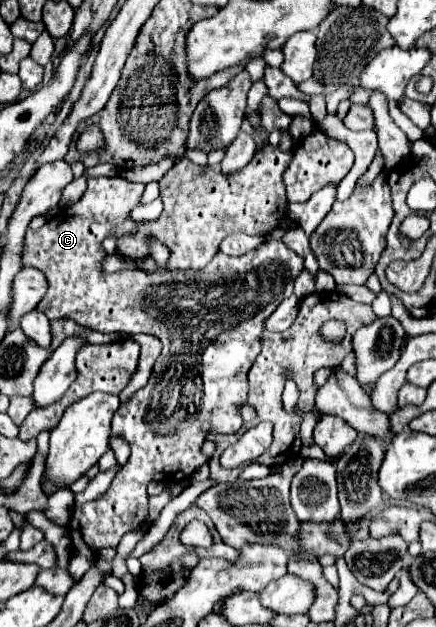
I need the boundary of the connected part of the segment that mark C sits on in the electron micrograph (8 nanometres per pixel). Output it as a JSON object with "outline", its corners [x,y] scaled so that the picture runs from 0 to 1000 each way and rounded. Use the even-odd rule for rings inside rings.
{"outline":[[[202,282],[202,301],[193,305],[188,317],[179,324],[170,324],[165,330],[156,333],[142,333],[133,337],[101,362],[92,362],[87,368],[73,368],[64,365],[60,372],[60,388],[55,388],[55,404],[50,404],[50,413],[55,413],[55,424],[83,426],[92,429],[106,445],[110,445],[110,467],[101,470],[101,477],[87,483],[87,493],[110,506],[110,509],[165,509],[174,512],[179,518],[188,522],[211,522],[211,525],[225,525],[229,531],[294,531],[294,534],[307,534],[312,531],[312,496],[330,496],[339,506],[344,506],[344,522],[349,525],[330,525],[330,531],[339,534],[353,534],[372,544],[376,557],[372,557],[372,566],[362,569],[358,582],[353,582],[353,592],[339,604],[339,614],[326,617],[321,624],[312,624],[289,643],[275,643],[271,656],[261,659],[261,668],[255,673],[255,697],[273,694],[284,697],[298,710],[300,724],[289,737],[289,742],[280,742],[266,754],[266,761],[257,764],[257,774],[252,780],[220,799],[202,802],[202,805],[179,805],[174,809],[174,818],[170,818],[170,834],[179,837],[179,850],[183,850],[183,872],[174,869],[174,876],[165,876],[165,885],[161,885],[161,898],[156,898],[156,911],[161,917],[170,917],[170,923],[179,927],[225,892],[225,879],[234,872],[261,872],[275,866],[275,860],[303,847],[303,844],[317,844],[330,831],[335,831],[335,821],[339,821],[339,789],[335,789],[335,774],[344,767],[381,767],[394,761],[394,770],[413,770],[417,764],[436,761],[459,742],[472,738],[468,726],[459,722],[459,710],[463,710],[463,700],[472,697],[468,687],[463,687],[463,675],[486,675],[486,684],[491,691],[541,691],[550,681],[555,681],[555,668],[550,668],[550,659],[546,659],[546,646],[564,640],[564,630],[569,630],[569,592],[583,579],[583,573],[592,569],[596,557],[601,557],[601,528],[606,528],[606,512],[633,496],[633,490],[670,470],[670,455],[674,455],[674,445],[683,442],[683,435],[693,432],[693,410],[679,407],[674,400],[665,400],[647,384],[633,384],[633,381],[615,381],[606,384],[592,397],[555,407],[555,410],[523,410],[514,404],[495,404],[495,410],[463,429],[463,432],[394,432],[394,435],[367,435],[367,439],[353,439],[353,435],[339,435],[339,432],[321,432],[321,429],[303,429],[303,432],[280,432],[271,439],[239,439],[234,429],[229,429],[229,416],[239,413],[239,400],[229,394],[234,381],[243,381],[248,375],[257,375],[289,349],[294,349],[294,375],[307,375],[317,368],[317,356],[298,349],[298,337],[321,327],[321,314],[330,308],[330,295],[321,292],[303,292],[303,289],[289,289],[280,282]]]}

